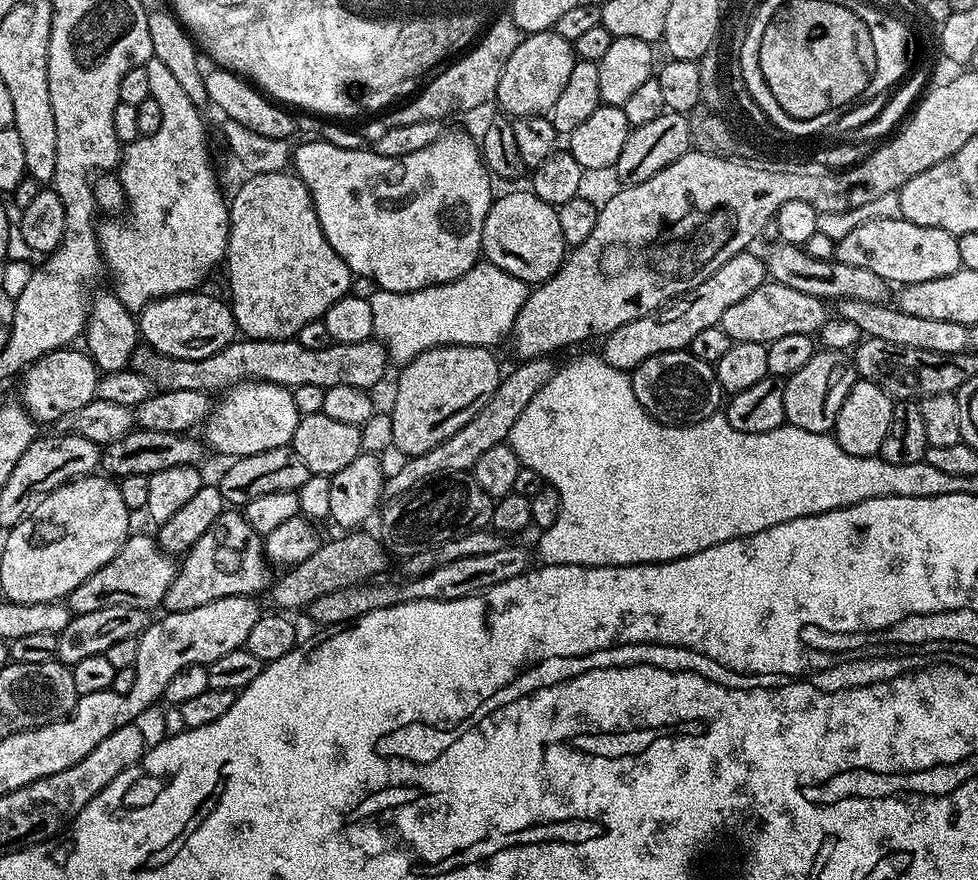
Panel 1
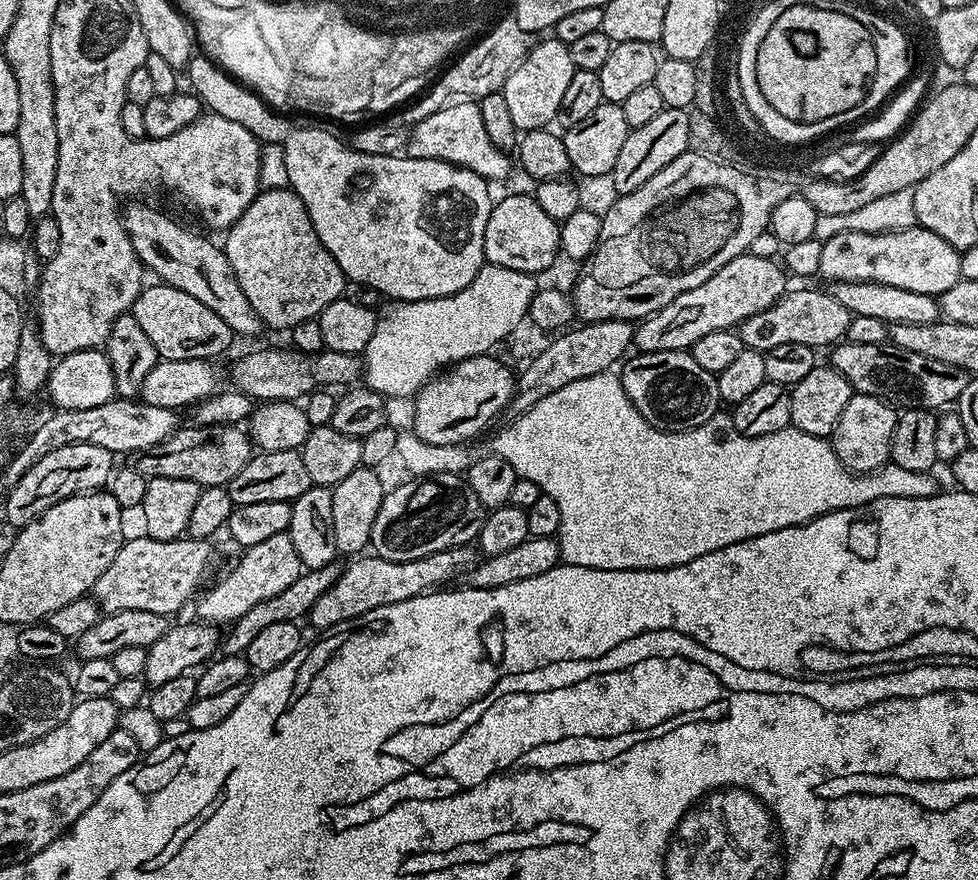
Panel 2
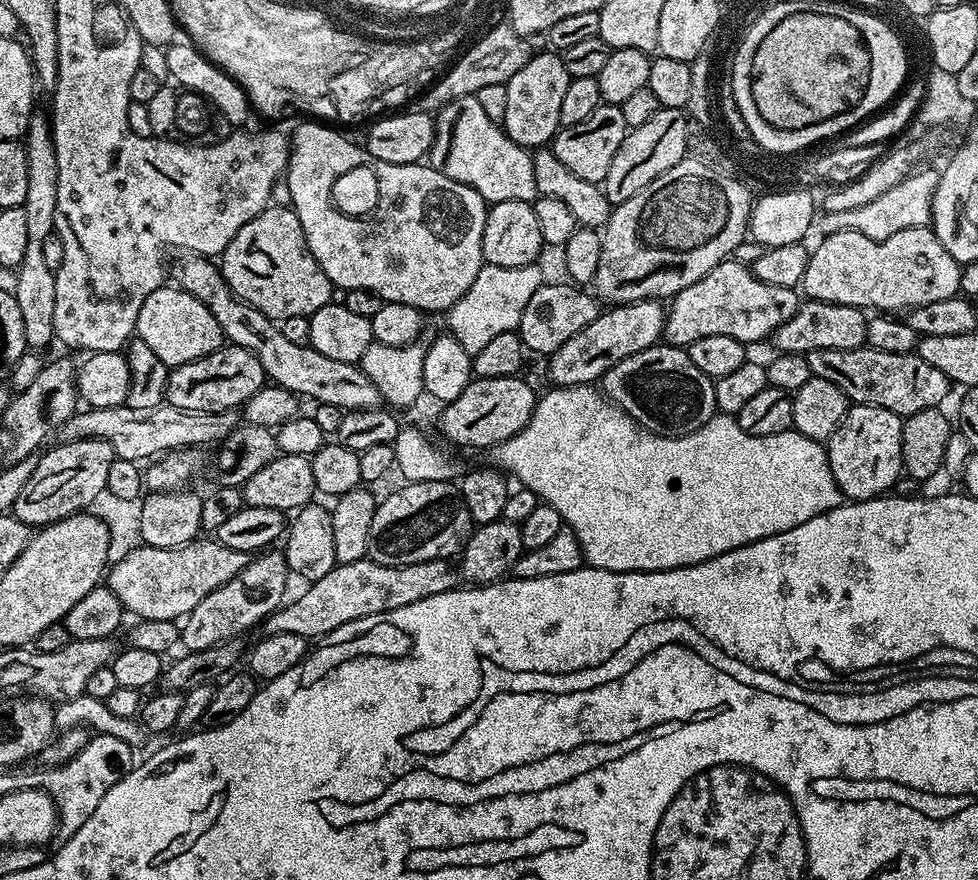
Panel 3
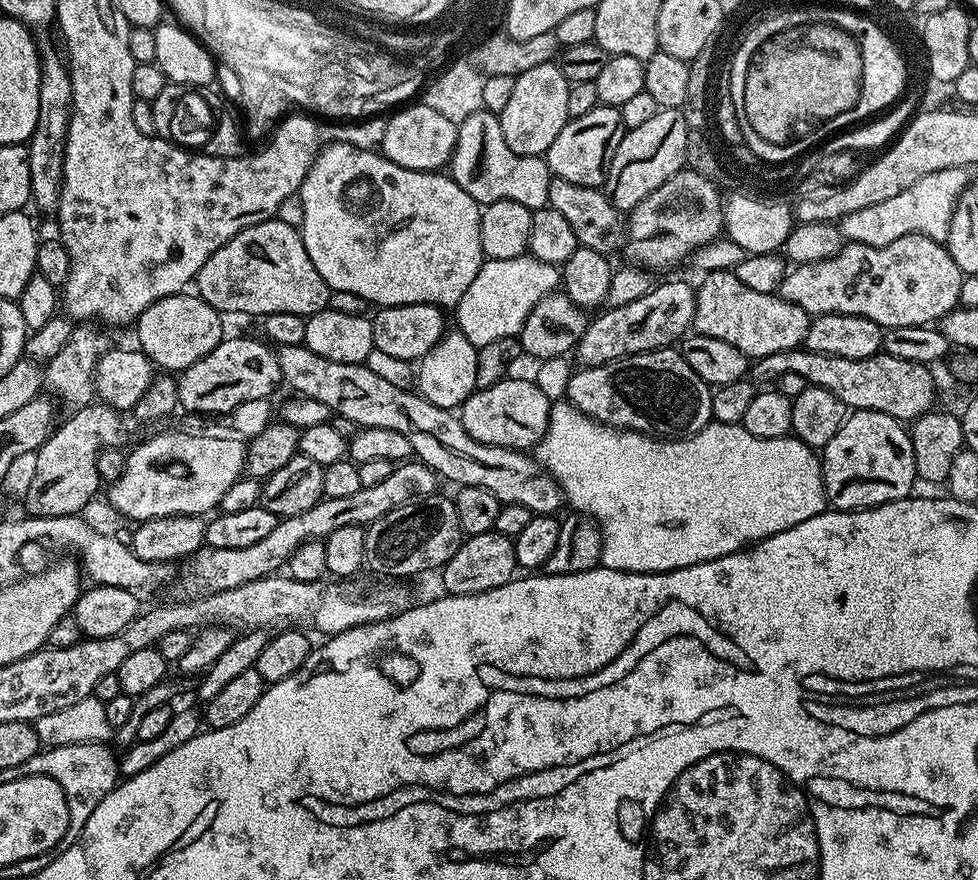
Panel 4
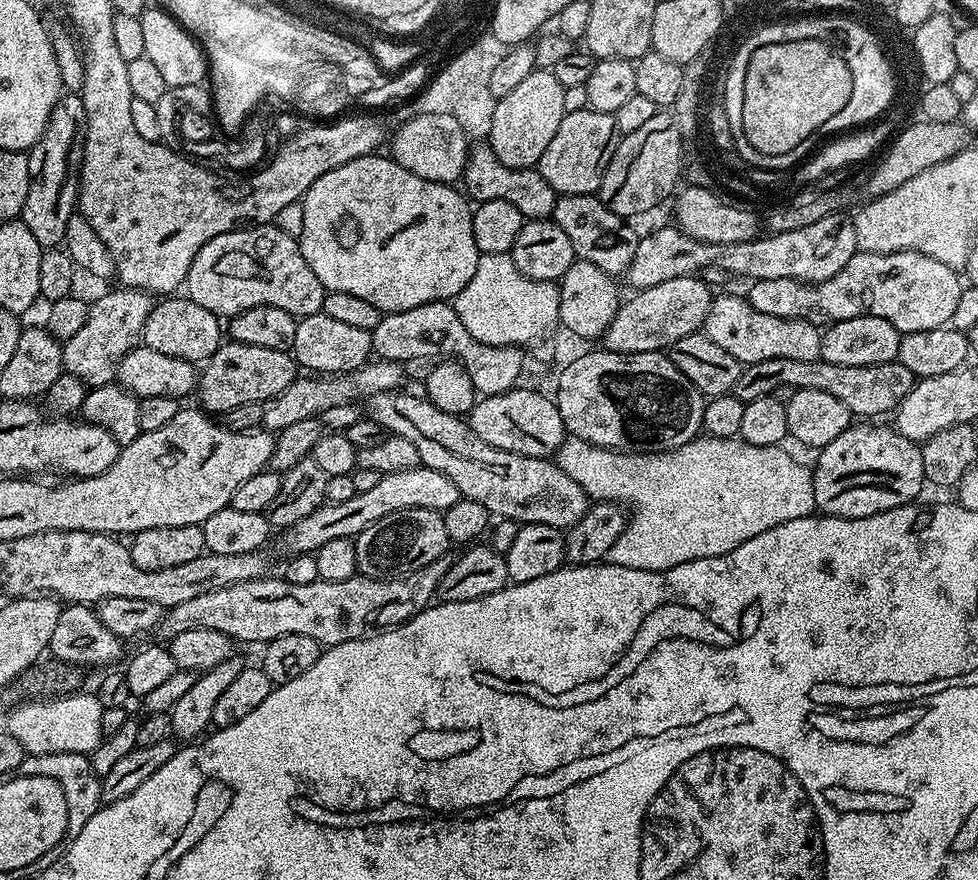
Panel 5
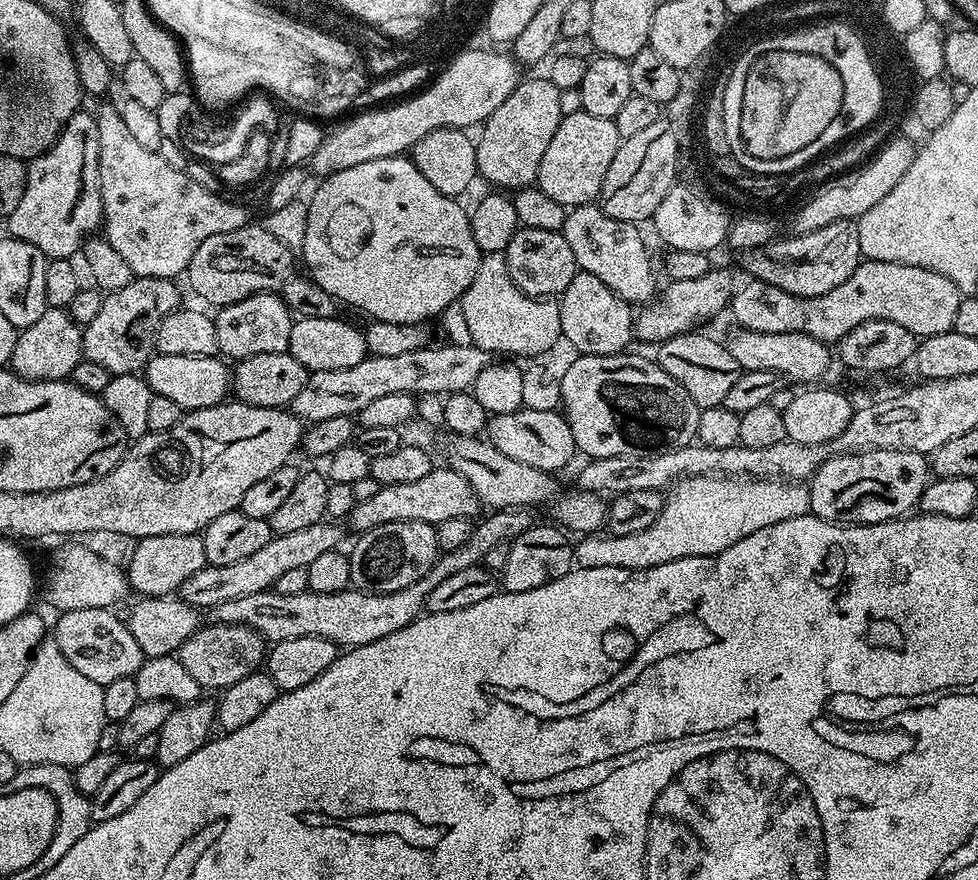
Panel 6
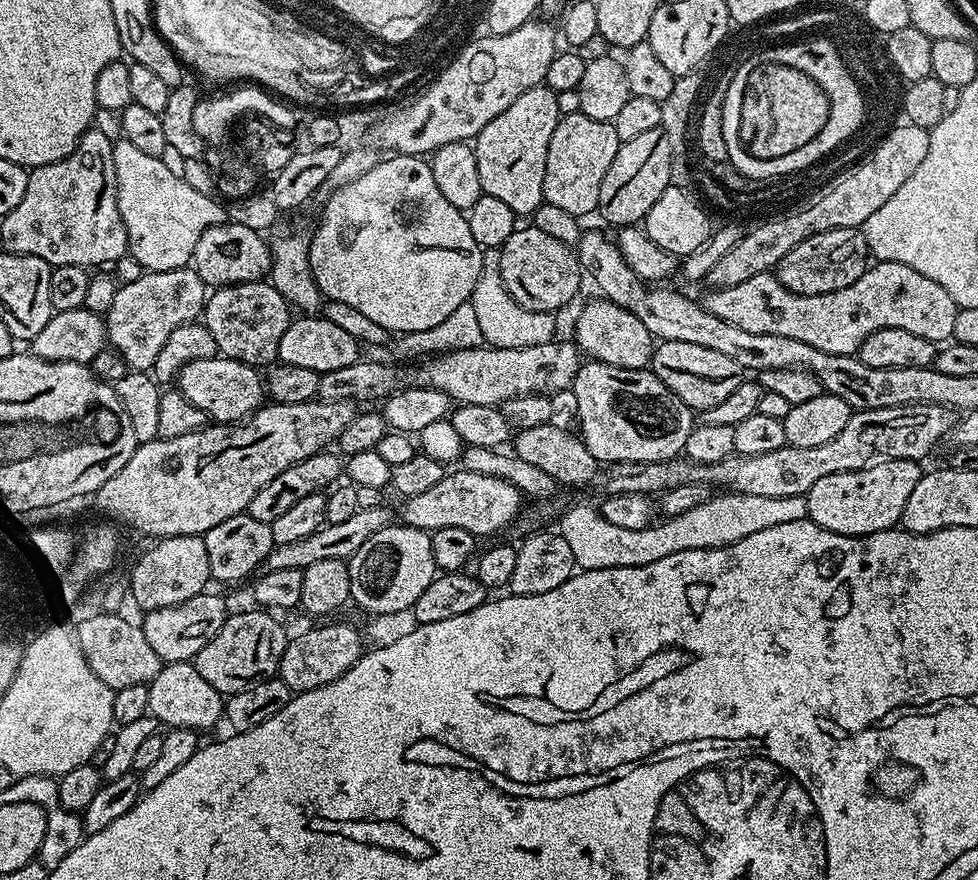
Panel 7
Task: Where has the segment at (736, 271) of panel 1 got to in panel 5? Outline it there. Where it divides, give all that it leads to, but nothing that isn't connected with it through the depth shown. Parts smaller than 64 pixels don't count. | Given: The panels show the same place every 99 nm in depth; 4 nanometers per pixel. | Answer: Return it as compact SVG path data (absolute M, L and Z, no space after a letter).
M720 294L713 299L712 309L704 327L703 335L709 336L714 342L718 342L718 346L722 346L722 350L726 350L726 354L730 354L742 366L751 366L753 364L761 364L767 360L782 360L790 358L798 362L817 363L820 360L820 337L821 329L813 324L807 318L797 318L795 320L779 320L776 316L763 316L758 310L754 310L754 306L748 303L743 295L740 296L724 296L728 294Z

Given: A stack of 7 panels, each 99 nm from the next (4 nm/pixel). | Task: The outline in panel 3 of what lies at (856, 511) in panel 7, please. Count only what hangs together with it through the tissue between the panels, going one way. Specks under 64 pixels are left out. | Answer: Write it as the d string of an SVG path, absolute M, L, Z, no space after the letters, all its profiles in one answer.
M852 404L838 430L826 442L830 470L840 487L841 497L849 501L872 500L891 493L904 472L902 430L904 420L885 408Z

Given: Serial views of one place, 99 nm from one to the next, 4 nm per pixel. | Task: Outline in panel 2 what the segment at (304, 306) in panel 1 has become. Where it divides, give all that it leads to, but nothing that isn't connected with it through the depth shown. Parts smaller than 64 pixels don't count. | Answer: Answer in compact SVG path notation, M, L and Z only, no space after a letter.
M265 188L257 192L254 202L246 206L242 218L227 229L222 247L230 258L230 266L234 266L234 274L238 278L238 286L242 286L242 294L250 298L250 306L258 314L265 329L284 328L291 330L298 322L315 320L330 302L341 299L340 292L346 285L343 270L334 262L330 250L322 246L314 226L310 222L310 214L291 188Z

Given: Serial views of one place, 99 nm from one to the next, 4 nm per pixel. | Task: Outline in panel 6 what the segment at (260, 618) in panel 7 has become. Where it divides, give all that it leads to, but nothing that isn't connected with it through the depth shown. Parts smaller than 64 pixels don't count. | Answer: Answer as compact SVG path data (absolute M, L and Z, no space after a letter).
M205 623L197 632L190 634L186 642L182 642L178 658L201 689L223 690L234 686L234 682L242 682L242 678L257 671L265 663L266 641L260 633L244 624L211 623Z

